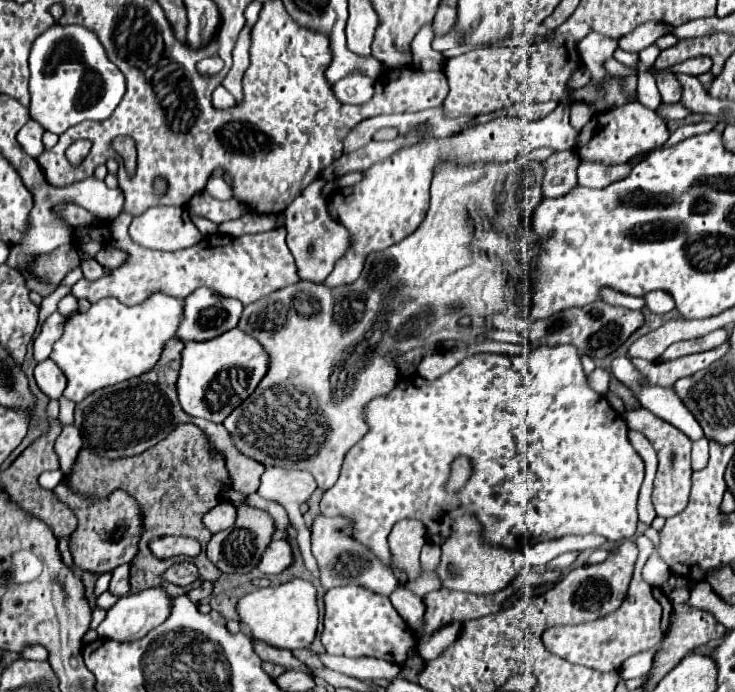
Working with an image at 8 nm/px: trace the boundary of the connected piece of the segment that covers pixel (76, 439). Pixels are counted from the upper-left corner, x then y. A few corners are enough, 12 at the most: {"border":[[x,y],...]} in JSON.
{"border":[[74,425],[62,427],[54,451],[60,469],[70,471],[82,449],[80,431]]}

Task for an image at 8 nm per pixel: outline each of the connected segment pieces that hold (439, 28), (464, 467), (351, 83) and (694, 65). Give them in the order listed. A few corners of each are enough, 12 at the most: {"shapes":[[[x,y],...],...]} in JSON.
{"shapes":[[[440,5],[434,17],[436,35],[446,35],[454,23],[456,9]],[[456,459],[450,491],[458,491],[470,475],[470,461]],[[350,73],[334,85],[344,105],[364,105],[374,95],[375,80]],[[694,57],[666,71],[700,75],[710,71],[710,57]]]}

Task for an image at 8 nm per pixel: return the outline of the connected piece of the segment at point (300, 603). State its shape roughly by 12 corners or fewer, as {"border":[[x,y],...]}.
{"border":[[294,579],[244,595],[252,641],[306,649],[318,627],[316,589]]}

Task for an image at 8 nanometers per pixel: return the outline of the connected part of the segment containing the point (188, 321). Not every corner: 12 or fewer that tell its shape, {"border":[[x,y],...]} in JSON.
{"border":[[200,287],[184,299],[176,337],[208,341],[234,329],[238,299]]}

